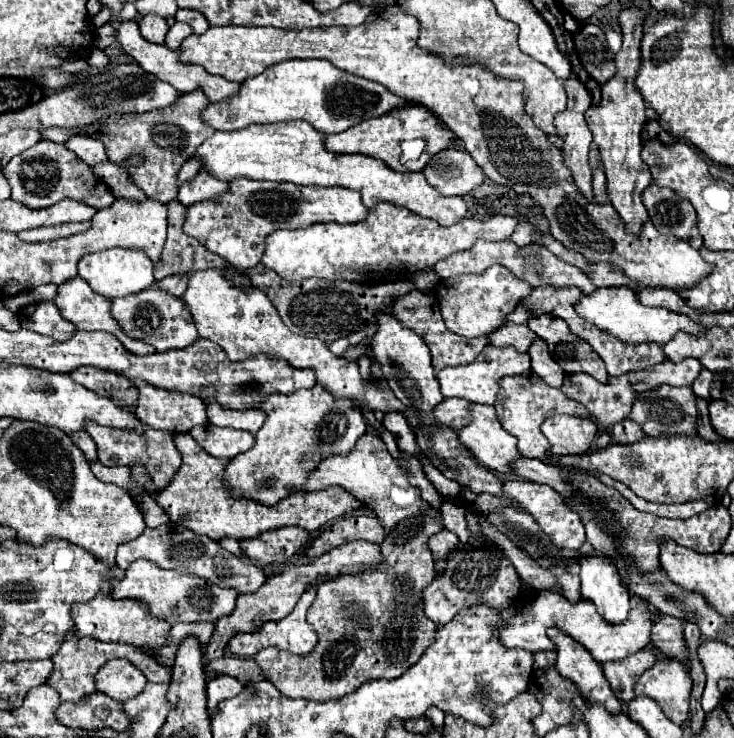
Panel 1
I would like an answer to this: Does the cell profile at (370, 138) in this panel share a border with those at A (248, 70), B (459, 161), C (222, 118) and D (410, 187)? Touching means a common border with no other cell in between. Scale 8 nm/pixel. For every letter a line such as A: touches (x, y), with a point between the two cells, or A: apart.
A: touches (435, 115)
B: touches (437, 152)
C: touches (366, 119)
D: touches (365, 155)

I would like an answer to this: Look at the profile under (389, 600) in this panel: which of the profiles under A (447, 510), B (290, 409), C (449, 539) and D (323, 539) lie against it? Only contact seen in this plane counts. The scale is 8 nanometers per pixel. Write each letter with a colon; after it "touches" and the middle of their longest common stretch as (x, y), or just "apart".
A: touches (442, 520)
B: touches (330, 455)
C: touches (430, 551)
D: touches (381, 525)

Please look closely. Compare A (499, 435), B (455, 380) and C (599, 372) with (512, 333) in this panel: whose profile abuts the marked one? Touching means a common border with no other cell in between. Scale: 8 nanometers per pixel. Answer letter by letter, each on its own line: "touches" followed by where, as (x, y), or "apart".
A: apart
B: touches (507, 346)
C: touches (531, 329)

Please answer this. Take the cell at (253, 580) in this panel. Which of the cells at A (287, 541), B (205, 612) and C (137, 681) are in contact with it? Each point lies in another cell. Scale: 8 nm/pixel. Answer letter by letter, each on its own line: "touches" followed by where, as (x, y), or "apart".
A: touches (252, 561)
B: touches (184, 572)
C: apart

